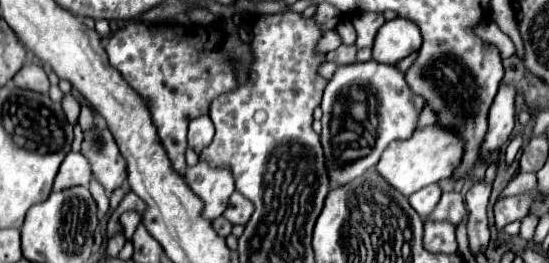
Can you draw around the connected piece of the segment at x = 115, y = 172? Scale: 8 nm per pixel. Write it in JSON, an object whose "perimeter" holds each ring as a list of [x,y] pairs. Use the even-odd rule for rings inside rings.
{"perimeter":[[[95,114],[95,128],[85,134],[83,154],[89,158],[95,178],[105,186],[107,194],[119,188],[127,178],[127,162],[111,138],[103,138],[105,120]]]}

